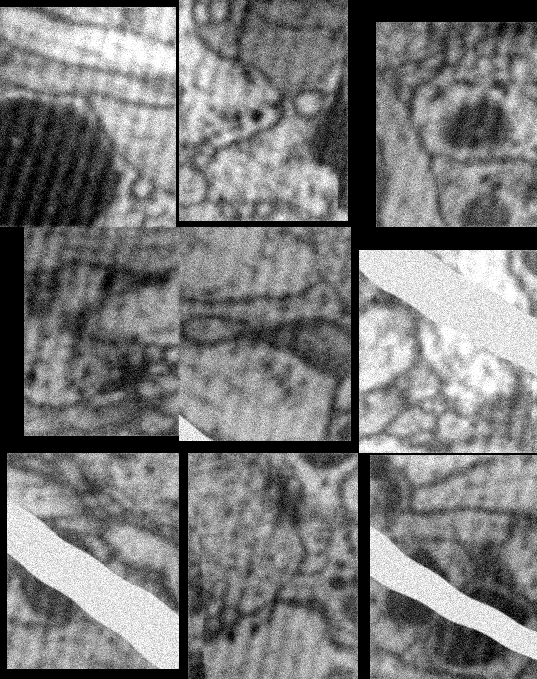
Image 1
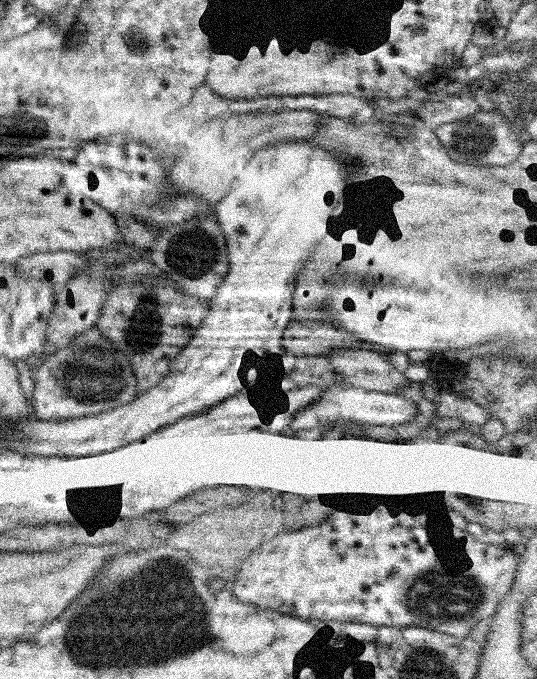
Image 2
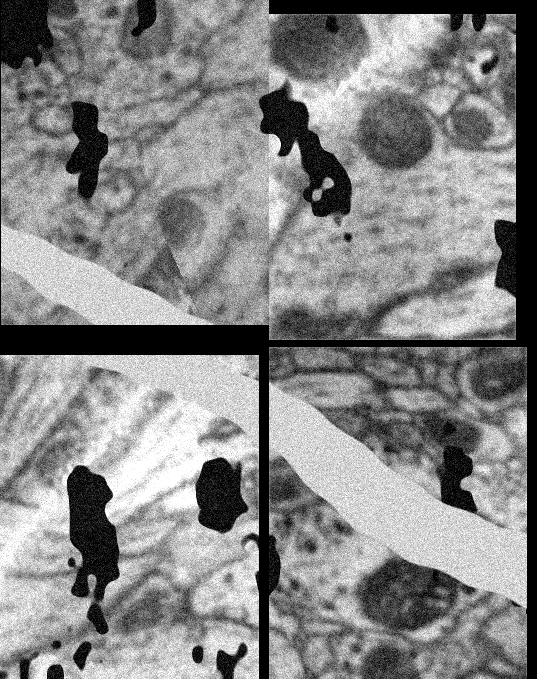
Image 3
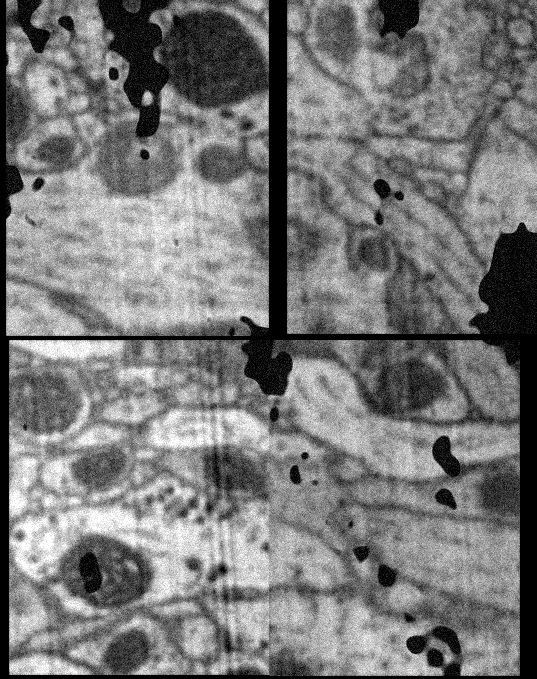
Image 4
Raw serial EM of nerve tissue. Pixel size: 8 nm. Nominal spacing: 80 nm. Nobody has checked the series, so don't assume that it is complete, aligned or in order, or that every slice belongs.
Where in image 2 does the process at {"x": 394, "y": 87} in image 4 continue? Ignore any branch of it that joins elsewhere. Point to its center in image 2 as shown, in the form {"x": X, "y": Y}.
{"x": 141, "y": 45}

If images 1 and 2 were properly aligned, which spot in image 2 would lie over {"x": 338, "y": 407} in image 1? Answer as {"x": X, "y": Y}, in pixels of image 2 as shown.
{"x": 218, "y": 222}

